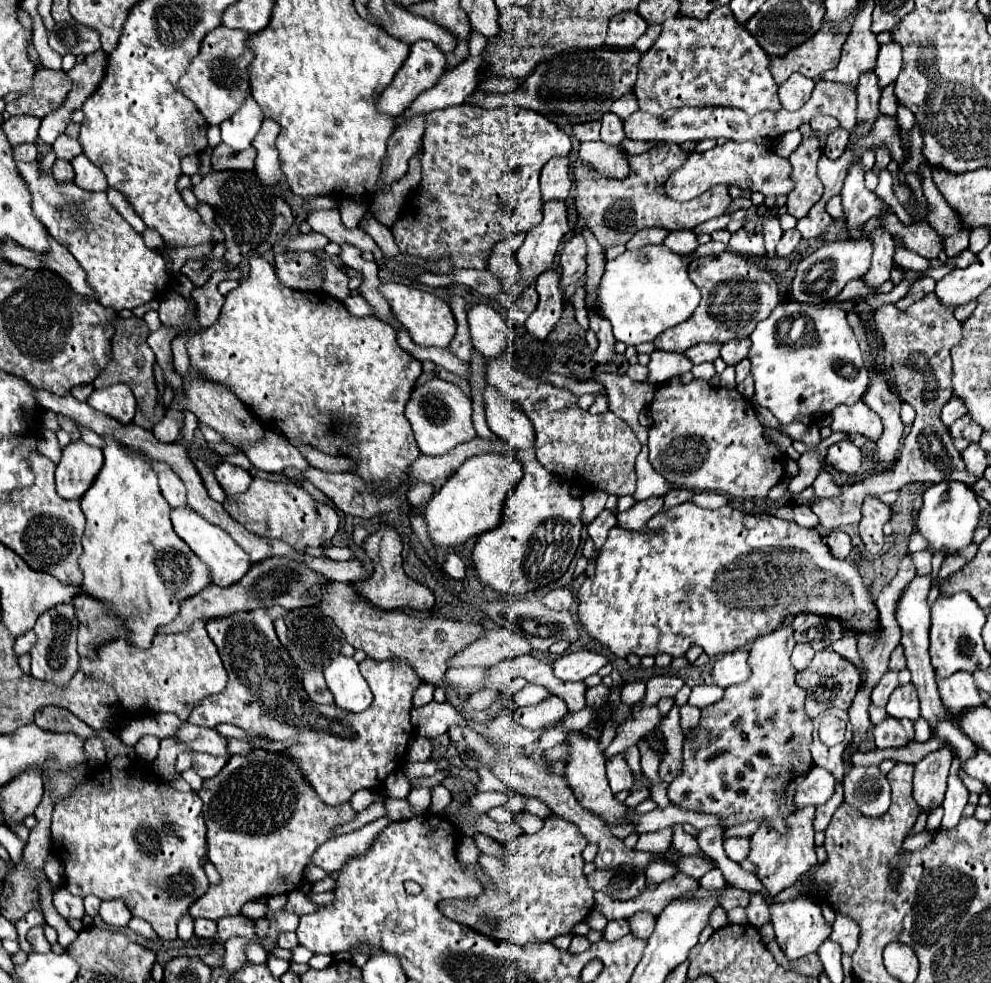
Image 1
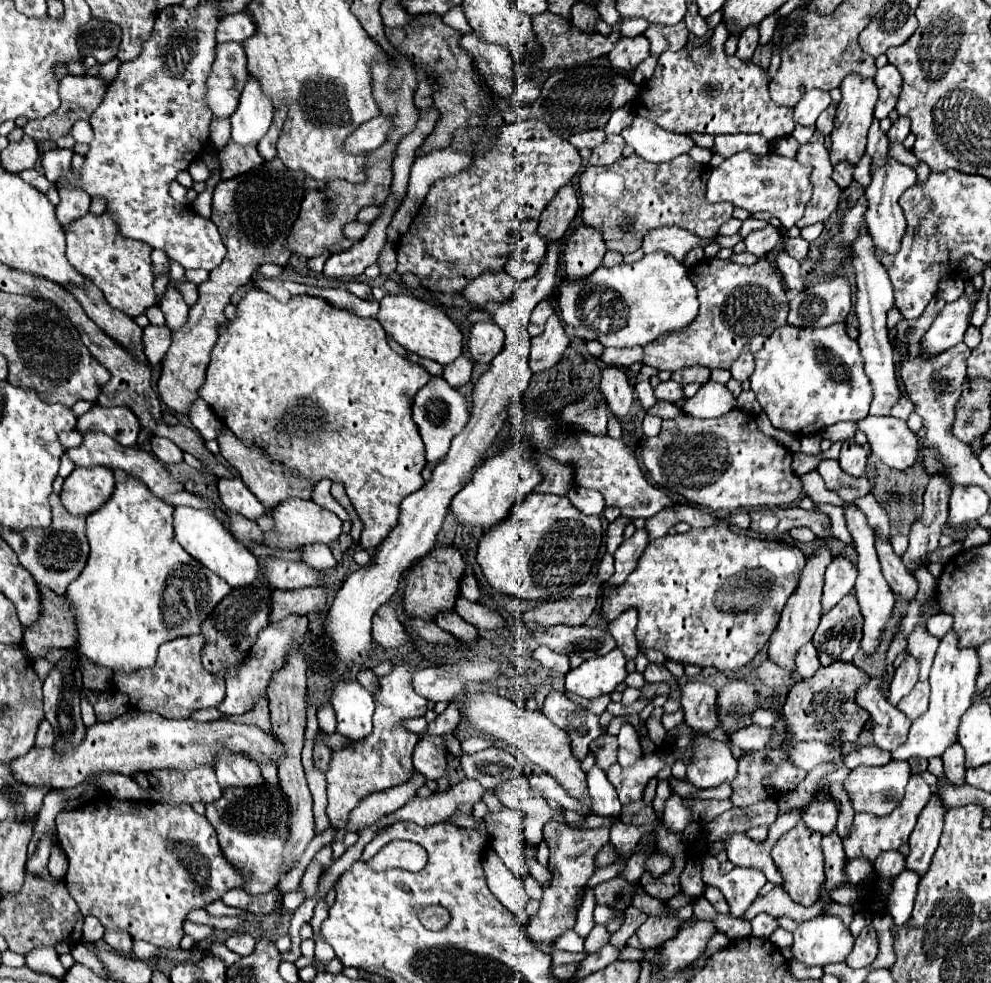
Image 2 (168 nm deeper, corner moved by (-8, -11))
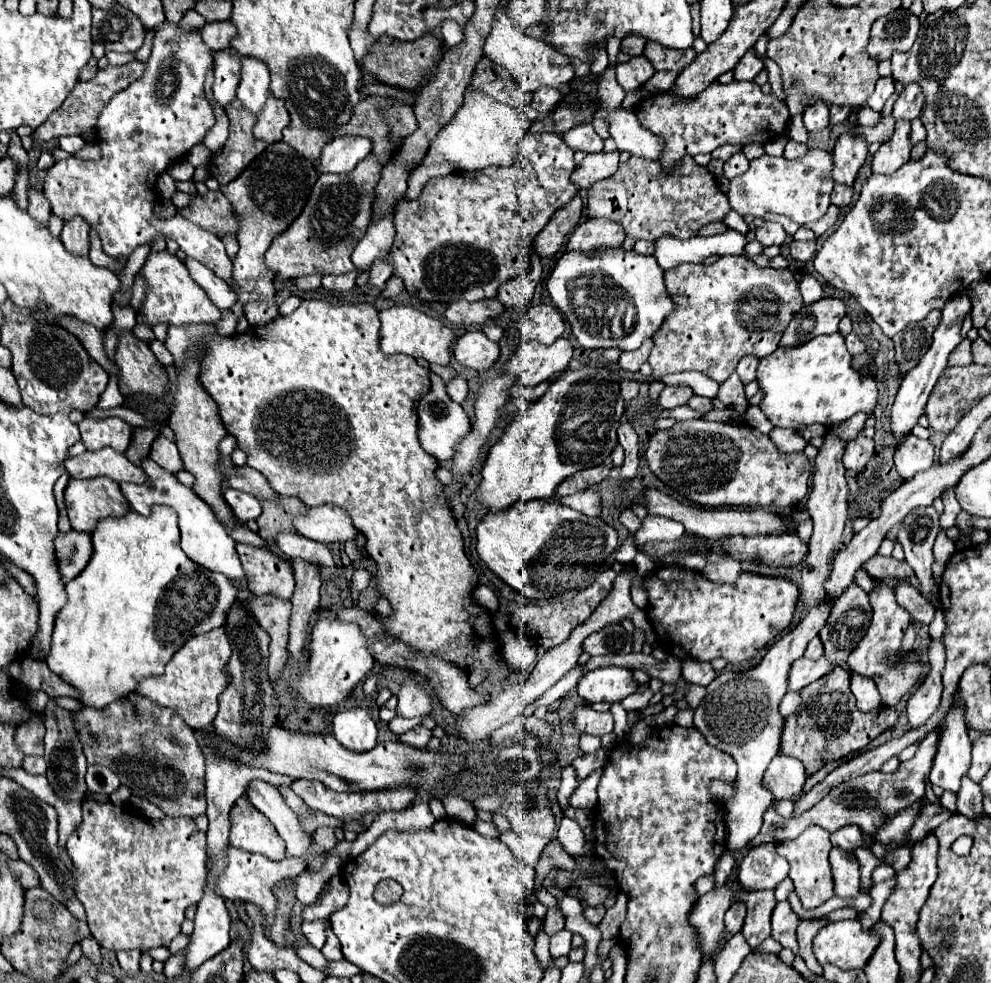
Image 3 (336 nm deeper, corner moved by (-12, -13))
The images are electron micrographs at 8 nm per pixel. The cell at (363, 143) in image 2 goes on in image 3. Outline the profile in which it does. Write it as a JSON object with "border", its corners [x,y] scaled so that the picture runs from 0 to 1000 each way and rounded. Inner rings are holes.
{"border":[[[344,138],[330,144],[320,163],[320,173],[324,177],[350,177],[354,175],[370,157],[374,155],[374,144],[364,138]]]}

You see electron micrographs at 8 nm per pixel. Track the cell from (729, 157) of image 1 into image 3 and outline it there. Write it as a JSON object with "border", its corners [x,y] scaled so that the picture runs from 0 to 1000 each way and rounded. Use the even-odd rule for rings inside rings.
{"border":[[[816,151],[816,155],[802,163],[782,161],[770,157],[764,163],[758,163],[756,173],[748,179],[742,179],[736,189],[736,208],[748,220],[762,220],[770,222],[774,216],[790,218],[804,228],[812,230],[828,220],[832,220],[837,212],[837,199],[841,193],[841,159],[828,151]]]}

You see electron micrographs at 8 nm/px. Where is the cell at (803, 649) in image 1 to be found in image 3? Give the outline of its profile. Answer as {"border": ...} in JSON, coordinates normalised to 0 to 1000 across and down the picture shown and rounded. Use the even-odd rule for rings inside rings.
{"border":[[[822,647],[816,657],[814,657],[814,663],[812,663],[812,669],[818,669],[818,671],[824,671],[830,667],[830,653],[826,647]]]}

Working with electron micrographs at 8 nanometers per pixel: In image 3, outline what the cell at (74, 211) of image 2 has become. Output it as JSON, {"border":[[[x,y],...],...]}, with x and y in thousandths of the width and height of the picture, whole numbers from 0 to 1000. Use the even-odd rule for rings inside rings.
{"border":[[[80,220],[70,224],[64,230],[62,246],[68,252],[68,256],[72,256],[76,260],[88,260],[88,256],[90,256],[90,230],[88,230],[88,226],[82,224]]]}

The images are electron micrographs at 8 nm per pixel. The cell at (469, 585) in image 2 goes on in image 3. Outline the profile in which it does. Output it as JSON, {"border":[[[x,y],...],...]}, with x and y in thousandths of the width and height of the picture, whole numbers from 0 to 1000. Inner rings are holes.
{"border":[[[481,596],[479,602],[477,602],[477,608],[481,610],[481,614],[485,614],[487,619],[491,619],[495,623],[499,623],[502,616],[504,616],[499,602],[495,598],[491,598],[491,596]]]}

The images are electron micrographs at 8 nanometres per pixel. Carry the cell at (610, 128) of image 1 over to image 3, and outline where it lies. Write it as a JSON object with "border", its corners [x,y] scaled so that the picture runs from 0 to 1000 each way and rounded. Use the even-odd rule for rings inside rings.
{"border":[[[602,155],[602,157],[592,157],[590,163],[584,167],[584,173],[580,171],[576,177],[576,185],[584,193],[596,191],[596,187],[610,183],[613,179],[619,179],[625,169],[625,155]]]}

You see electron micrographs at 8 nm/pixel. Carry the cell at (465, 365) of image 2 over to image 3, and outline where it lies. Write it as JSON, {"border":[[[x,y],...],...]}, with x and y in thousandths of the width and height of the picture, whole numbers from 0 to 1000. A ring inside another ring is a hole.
{"border":[[[459,383],[453,391],[451,391],[451,401],[455,403],[455,407],[459,407],[461,411],[465,411],[471,403],[471,389],[465,383]]]}

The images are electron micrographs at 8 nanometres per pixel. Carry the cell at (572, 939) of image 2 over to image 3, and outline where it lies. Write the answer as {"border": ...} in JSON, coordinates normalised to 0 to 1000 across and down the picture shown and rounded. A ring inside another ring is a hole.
{"border":[[[566,946],[556,954],[556,975],[572,973],[576,966],[576,954],[578,950],[574,946]]]}

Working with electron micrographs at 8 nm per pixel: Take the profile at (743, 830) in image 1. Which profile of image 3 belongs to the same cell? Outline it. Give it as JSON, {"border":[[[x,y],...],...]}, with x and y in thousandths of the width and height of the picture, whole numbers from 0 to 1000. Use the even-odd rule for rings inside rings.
{"border":[[[853,840],[853,842],[845,844],[845,846],[841,846],[839,848],[839,857],[841,857],[841,861],[847,861],[847,863],[851,863],[855,867],[861,867],[865,863],[873,863],[875,861],[871,857],[869,844],[865,840]]]}

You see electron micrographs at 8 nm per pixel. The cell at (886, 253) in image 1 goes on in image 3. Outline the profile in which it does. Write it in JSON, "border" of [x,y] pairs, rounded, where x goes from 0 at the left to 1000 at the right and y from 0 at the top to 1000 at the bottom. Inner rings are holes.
{"border":[[[905,122],[901,138],[895,144],[891,144],[881,159],[881,177],[901,177],[917,163],[919,155],[917,136],[919,136],[919,124]]]}

